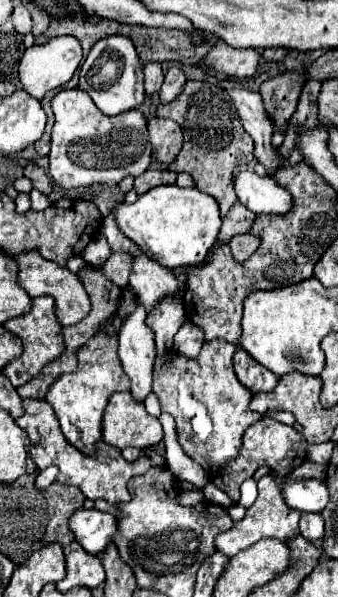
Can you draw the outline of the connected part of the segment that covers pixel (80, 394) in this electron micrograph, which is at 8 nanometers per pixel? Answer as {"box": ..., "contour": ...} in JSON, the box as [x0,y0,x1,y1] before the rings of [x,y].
{"box":[46,334,130,456],"contour":[[[94,334],[86,344],[76,350],[78,370],[72,374],[62,374],[48,390],[46,402],[54,408],[60,428],[66,440],[80,452],[92,456],[96,454],[96,442],[102,440],[102,416],[112,394],[130,390],[130,380],[124,376],[124,368],[118,358],[118,340],[106,338],[104,334]]]}

